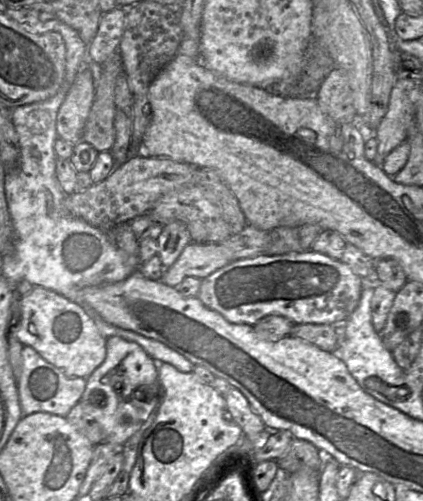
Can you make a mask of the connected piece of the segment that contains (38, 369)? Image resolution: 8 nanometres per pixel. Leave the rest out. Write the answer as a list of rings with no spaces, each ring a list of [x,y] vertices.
[[[30,346],[22,349],[22,372],[17,379],[18,395],[23,415],[47,412],[66,417],[81,400],[86,388],[86,378],[68,377],[63,371],[46,361]]]

